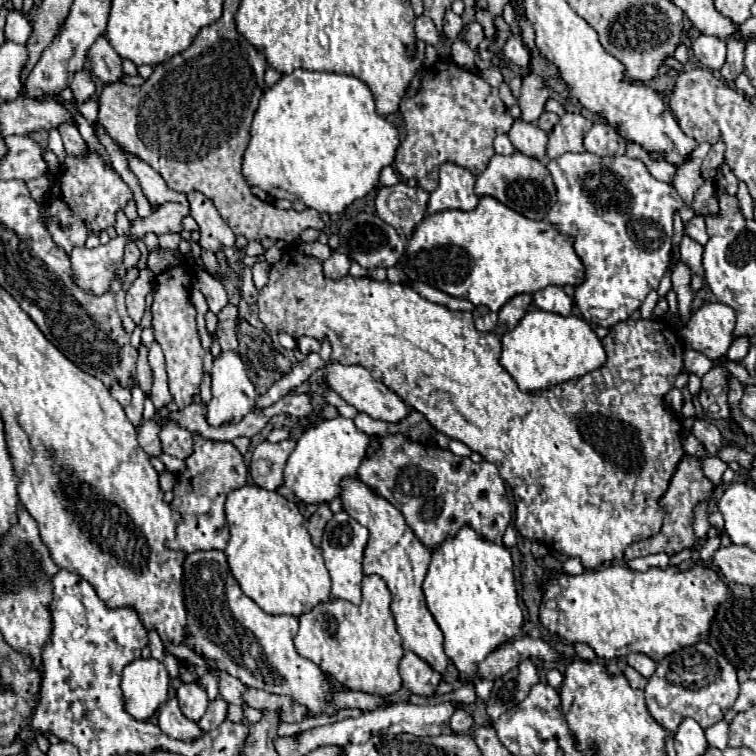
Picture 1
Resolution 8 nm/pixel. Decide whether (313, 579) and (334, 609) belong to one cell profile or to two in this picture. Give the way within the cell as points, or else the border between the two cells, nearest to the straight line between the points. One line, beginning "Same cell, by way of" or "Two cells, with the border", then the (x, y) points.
Two cells, with the border (298, 619), (299, 616), (302, 616), (304, 613), (311, 612), (311, 610), (315, 608), (317, 604), (321, 604), (321, 602), (328, 602), (332, 599)

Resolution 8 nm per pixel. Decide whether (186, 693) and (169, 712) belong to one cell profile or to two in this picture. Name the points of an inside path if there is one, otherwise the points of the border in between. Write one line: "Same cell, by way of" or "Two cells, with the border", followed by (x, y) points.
Two cells, with the border (174, 695), (178, 700), (178, 705), (181, 709), (181, 712), (183, 713), (183, 716), (186, 716), (189, 720), (197, 722)

